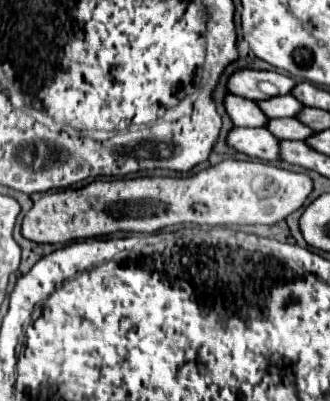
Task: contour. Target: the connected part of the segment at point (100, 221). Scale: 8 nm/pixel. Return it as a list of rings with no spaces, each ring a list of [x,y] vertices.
[[[226,159],[192,177],[138,177],[116,181],[94,181],[82,189],[64,189],[42,195],[22,219],[22,237],[34,243],[60,243],[102,237],[116,231],[126,233],[154,233],[164,227],[192,223],[192,225],[274,225],[298,211],[314,185],[306,173],[294,173],[260,161]]]

